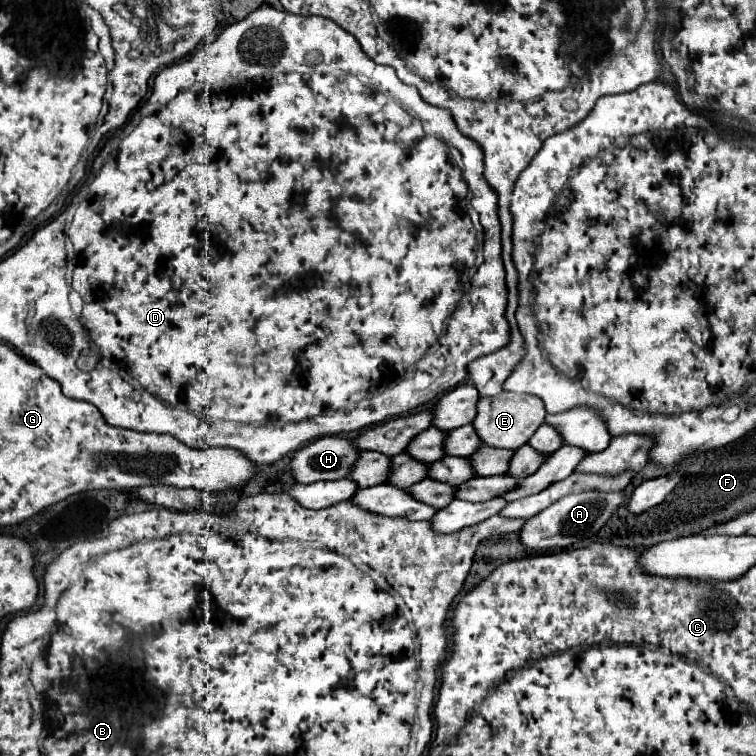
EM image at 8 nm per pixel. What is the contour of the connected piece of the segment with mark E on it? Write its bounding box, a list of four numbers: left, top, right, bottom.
[474,392,546,450]

